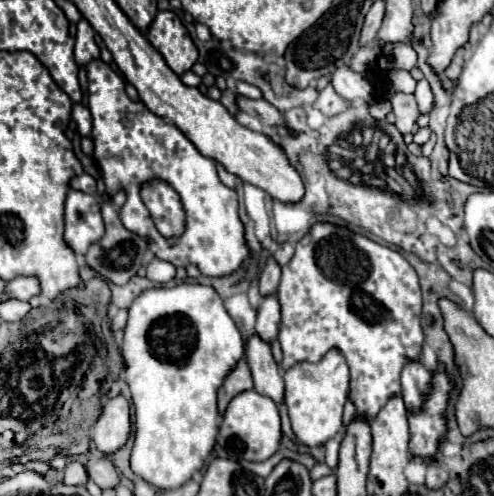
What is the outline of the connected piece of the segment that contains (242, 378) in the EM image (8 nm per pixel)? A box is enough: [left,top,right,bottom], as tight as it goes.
[219,359,253,415]

